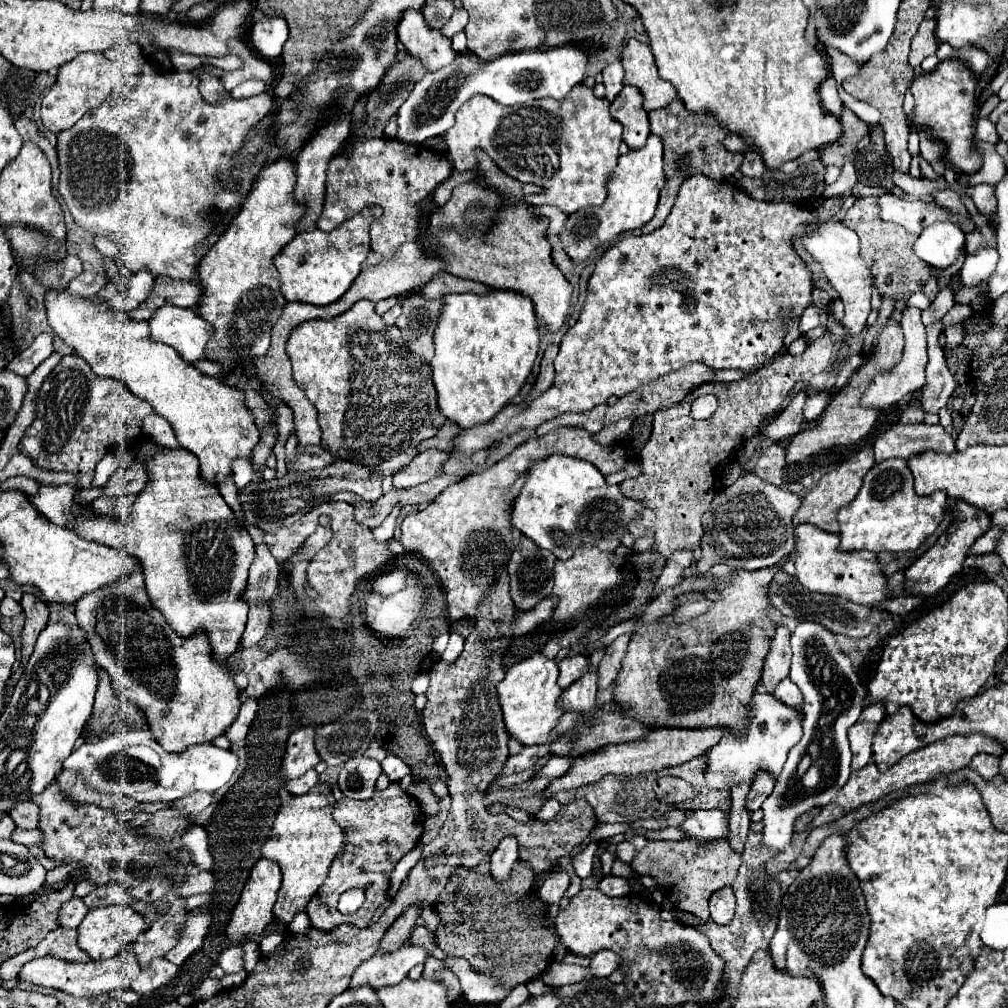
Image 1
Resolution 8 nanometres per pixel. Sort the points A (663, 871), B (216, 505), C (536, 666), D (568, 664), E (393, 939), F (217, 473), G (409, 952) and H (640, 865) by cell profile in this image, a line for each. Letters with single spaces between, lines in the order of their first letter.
A H
B
C
D
E
F
G

